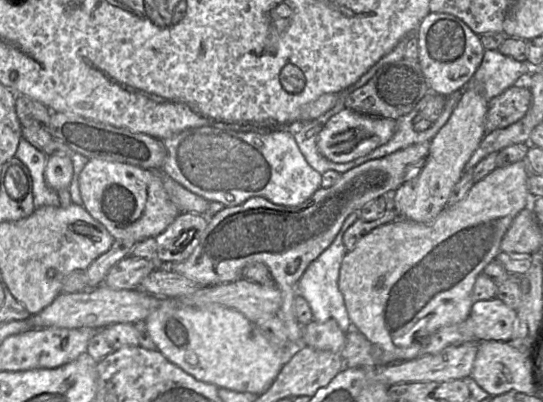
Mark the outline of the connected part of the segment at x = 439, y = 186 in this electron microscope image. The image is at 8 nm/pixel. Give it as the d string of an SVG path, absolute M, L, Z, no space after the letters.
M463 88L462 96L446 124L430 142L425 163L416 176L399 185L392 193L390 206L404 218L418 223L433 221L447 206L453 187L486 134L485 119L488 100L471 88Z

